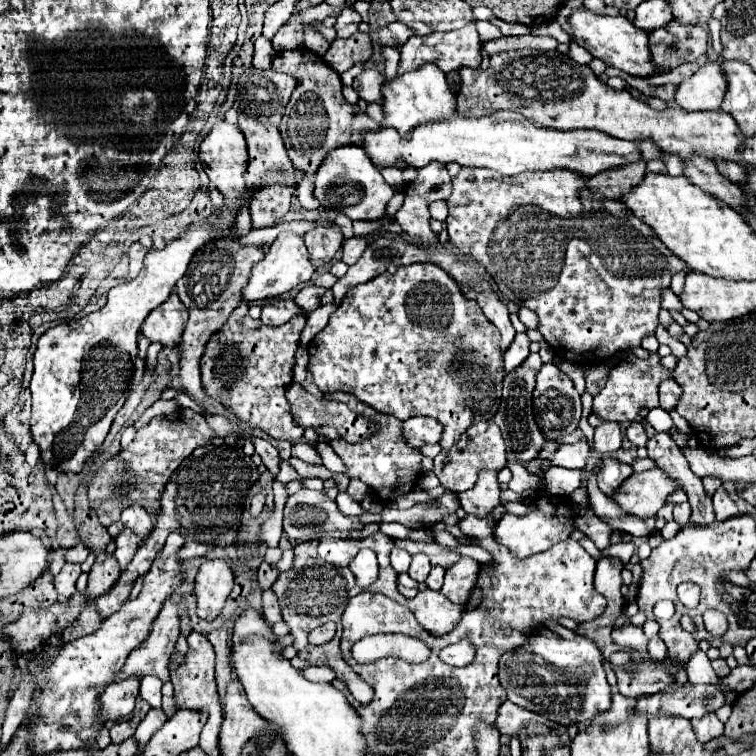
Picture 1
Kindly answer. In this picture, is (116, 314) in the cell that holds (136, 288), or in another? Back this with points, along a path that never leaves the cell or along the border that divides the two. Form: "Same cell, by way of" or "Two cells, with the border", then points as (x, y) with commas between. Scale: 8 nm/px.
Same cell, by way of (125, 300)

